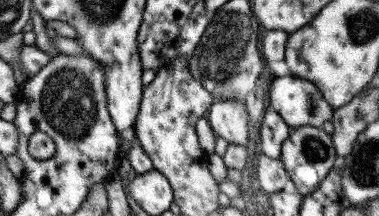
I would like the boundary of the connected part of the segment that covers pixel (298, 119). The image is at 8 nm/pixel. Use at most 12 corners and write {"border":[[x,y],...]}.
{"border":[[270,80],[268,107],[291,128],[322,128],[332,107],[312,82]]}

